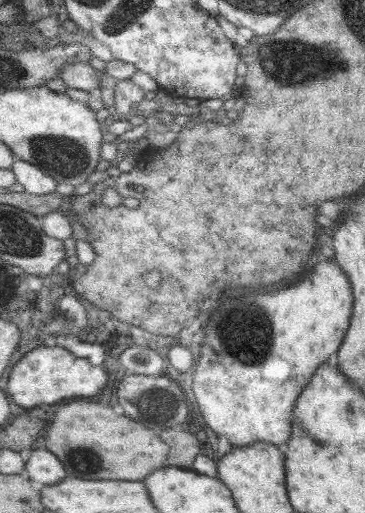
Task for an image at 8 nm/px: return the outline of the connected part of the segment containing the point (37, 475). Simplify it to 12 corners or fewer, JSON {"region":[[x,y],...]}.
{"region":[[47,448],[28,452],[26,470],[39,486],[68,477],[64,463]]}

